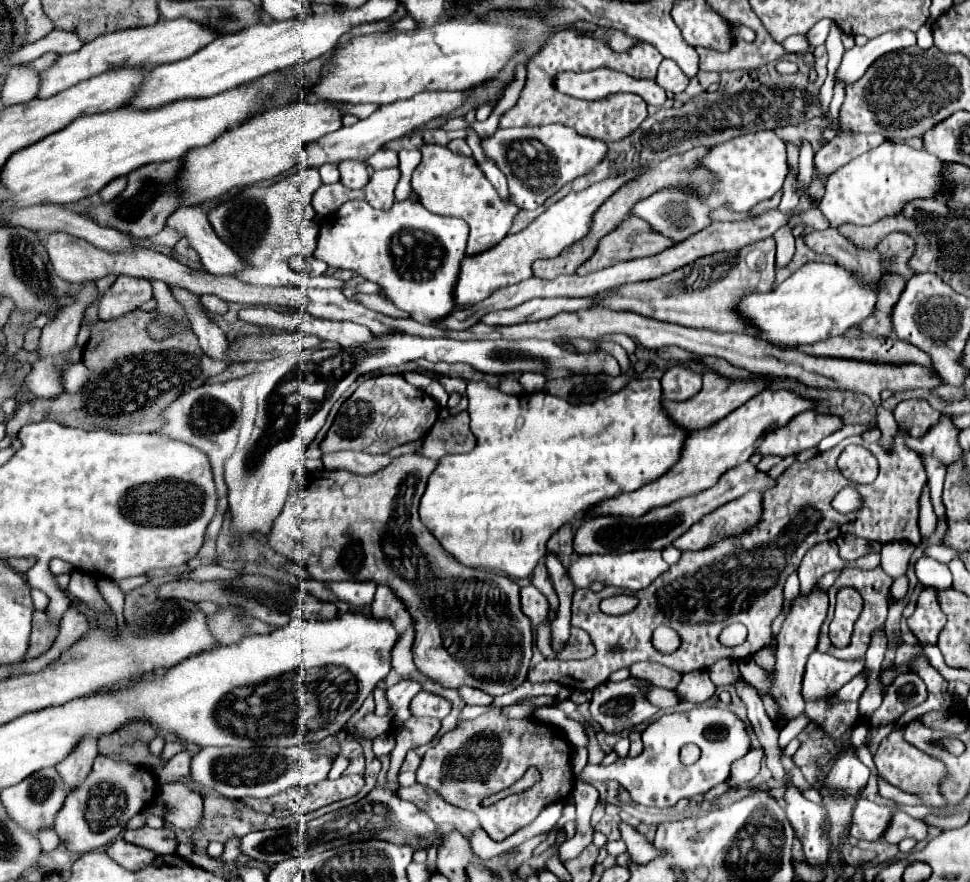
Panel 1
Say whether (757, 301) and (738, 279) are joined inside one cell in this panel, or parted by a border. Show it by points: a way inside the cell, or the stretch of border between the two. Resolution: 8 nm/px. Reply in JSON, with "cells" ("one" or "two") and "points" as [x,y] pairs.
{"cells":"two","points":[[736,307],[737,302],[740,300],[740,297],[743,297],[745,294],[748,294],[749,292],[767,293],[773,290]]}

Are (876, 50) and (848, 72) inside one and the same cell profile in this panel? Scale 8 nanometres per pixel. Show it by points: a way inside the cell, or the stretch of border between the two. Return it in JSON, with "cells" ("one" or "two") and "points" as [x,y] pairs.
{"cells":"one","points":[[860,57]]}

